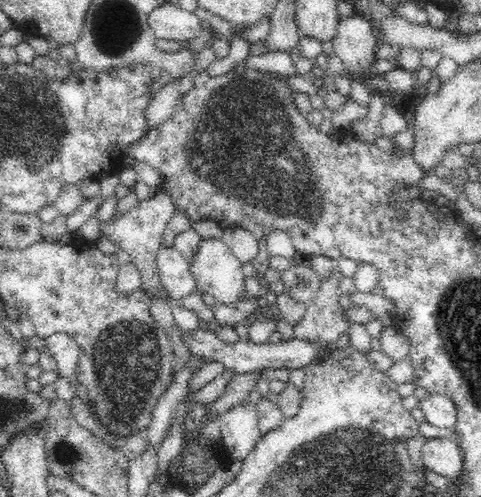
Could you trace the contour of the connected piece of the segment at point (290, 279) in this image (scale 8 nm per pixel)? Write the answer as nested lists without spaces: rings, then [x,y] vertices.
[[[294,264],[280,275],[284,290],[298,302],[306,304],[316,298],[322,280],[309,266]]]

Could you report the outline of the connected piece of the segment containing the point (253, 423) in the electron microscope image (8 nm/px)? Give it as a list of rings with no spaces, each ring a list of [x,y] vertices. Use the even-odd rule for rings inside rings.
[[[247,402],[218,416],[223,444],[232,459],[244,460],[262,436],[258,428],[256,405]]]

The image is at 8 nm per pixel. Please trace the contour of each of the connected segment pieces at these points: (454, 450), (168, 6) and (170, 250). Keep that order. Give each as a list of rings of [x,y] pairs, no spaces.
[[[450,437],[427,438],[421,448],[423,468],[455,481],[462,477],[463,454],[458,441]]]
[[[164,3],[149,14],[148,24],[156,38],[186,42],[202,32],[200,18],[194,13],[176,7],[174,3]]]
[[[160,244],[156,265],[172,304],[196,291],[196,279],[190,271],[189,262],[173,246],[163,247]]]

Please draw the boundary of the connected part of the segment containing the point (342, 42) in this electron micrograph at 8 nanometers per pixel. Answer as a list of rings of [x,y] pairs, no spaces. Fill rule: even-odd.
[[[358,12],[350,18],[342,17],[333,38],[333,52],[345,66],[345,72],[362,74],[374,62],[374,50],[380,44],[373,22]]]

